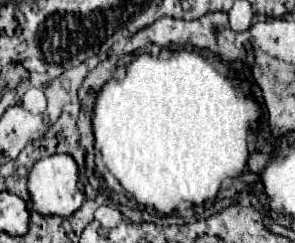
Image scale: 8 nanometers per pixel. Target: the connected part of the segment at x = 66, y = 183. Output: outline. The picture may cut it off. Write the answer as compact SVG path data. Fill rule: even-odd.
M52 154L48 158L42 158L34 164L30 178L28 178L28 192L32 196L32 206L40 214L58 214L58 216L70 216L76 212L84 198L84 184L78 176L78 164L70 154Z

